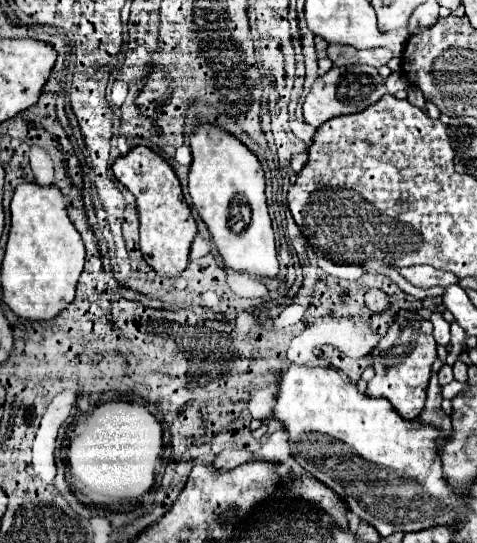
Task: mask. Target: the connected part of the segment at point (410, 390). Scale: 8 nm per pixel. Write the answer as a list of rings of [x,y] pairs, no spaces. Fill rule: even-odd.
[[[400,310],[394,316],[386,336],[382,336],[378,346],[370,352],[370,362],[376,374],[368,382],[368,396],[386,398],[402,418],[414,420],[424,408],[430,368],[434,360],[436,342],[432,338],[432,322],[416,310]]]

